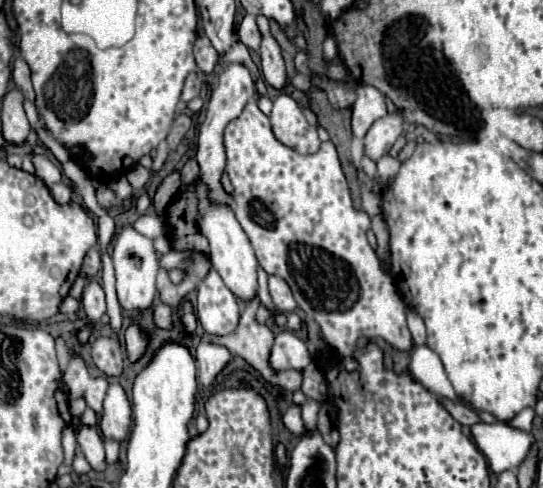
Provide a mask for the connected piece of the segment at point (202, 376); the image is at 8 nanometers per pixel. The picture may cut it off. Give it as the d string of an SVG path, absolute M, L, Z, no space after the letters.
M200 342L194 350L194 356L198 362L198 382L204 386L210 386L232 360L230 350L214 342Z

